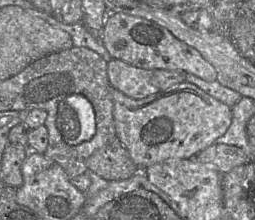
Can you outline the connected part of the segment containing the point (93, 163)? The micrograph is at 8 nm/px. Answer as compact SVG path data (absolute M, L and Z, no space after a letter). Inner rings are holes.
M118 138L95 151L87 160L87 168L107 181L125 180L143 170L132 161Z

